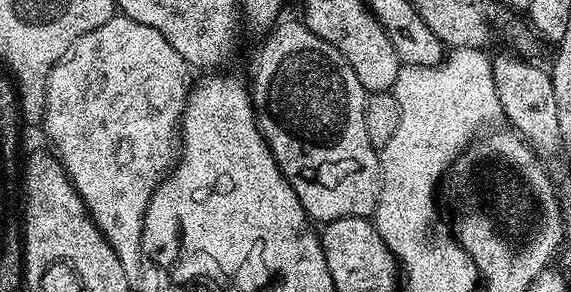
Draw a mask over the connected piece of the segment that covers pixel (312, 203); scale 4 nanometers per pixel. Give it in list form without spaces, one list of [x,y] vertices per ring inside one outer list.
[[[284,20],[273,25],[271,36],[258,52],[258,65],[254,68],[252,99],[258,129],[311,221],[329,222],[349,216],[373,217],[382,189],[382,165],[379,149],[368,142],[368,130],[364,127],[366,88],[336,46],[312,34],[305,23]]]

